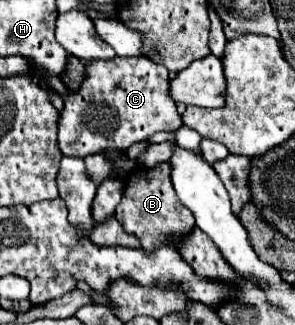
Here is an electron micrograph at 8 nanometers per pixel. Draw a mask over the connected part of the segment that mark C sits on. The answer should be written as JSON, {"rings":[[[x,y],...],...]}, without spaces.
{"rings":[[[144,56],[88,60],[78,90],[64,94],[64,110],[58,122],[58,146],[62,154],[84,158],[106,150],[126,152],[132,144],[156,132],[180,128],[182,118],[168,96],[168,84],[168,70]]]}

